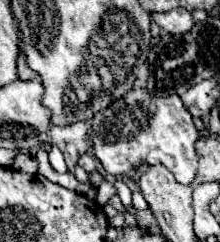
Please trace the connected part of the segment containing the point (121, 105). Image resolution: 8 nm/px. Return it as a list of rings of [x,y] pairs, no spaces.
[[[145,88],[131,90],[125,98],[121,98],[121,102],[113,102],[113,106],[95,114],[89,136],[95,144],[95,156],[113,176],[121,176],[141,162],[161,162],[173,172],[177,182],[191,184],[195,180],[197,154],[193,144],[197,140],[197,128],[179,96],[149,98]]]

